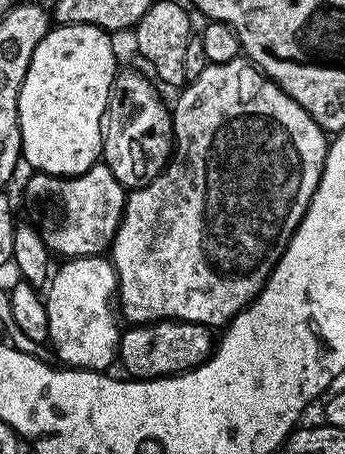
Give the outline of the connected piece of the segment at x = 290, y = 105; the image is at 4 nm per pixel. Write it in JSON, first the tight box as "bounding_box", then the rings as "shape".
{"bounding_box":[109,59,329,327],"shape":[[[236,59],[229,63],[212,65],[210,63],[182,90],[183,94],[173,101],[173,152],[163,172],[158,173],[148,185],[128,192],[127,202],[123,208],[123,218],[117,227],[117,235],[109,250],[111,262],[115,265],[119,292],[117,305],[122,316],[128,317],[131,325],[146,325],[153,321],[196,321],[198,325],[208,327],[226,326],[236,317],[249,302],[263,290],[263,284],[273,271],[273,267],[281,259],[289,239],[297,231],[309,203],[313,199],[313,191],[317,191],[317,183],[323,174],[323,164],[327,158],[329,137],[318,123],[300,107],[280,85],[275,84],[262,69],[246,59]]]}

